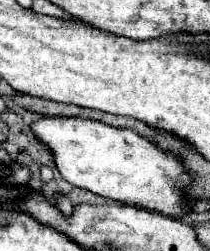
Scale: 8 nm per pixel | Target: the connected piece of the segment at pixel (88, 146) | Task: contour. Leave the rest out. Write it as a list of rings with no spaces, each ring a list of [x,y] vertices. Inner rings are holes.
[[[45,116],[33,124],[33,132],[51,148],[61,176],[73,186],[171,218],[187,216],[193,210],[193,198],[187,194],[193,184],[193,174],[175,154],[141,138],[133,130],[83,118]]]

